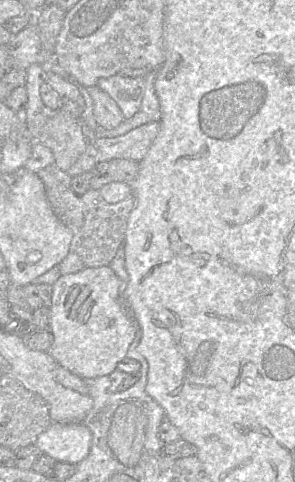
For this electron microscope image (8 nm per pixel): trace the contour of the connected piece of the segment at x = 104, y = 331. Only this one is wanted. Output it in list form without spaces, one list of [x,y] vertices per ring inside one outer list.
[[[110,266],[88,268],[80,272],[63,275],[52,285],[52,305],[50,308],[50,322],[48,330],[53,336],[53,343],[48,353],[53,357],[58,365],[67,369],[71,373],[81,378],[96,378],[104,375],[111,374],[117,367],[117,364],[124,359],[127,350],[135,337],[135,323],[125,313],[125,307],[122,303],[121,295],[121,282],[120,279],[115,275]]]

